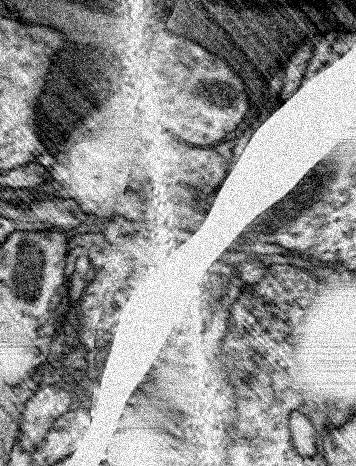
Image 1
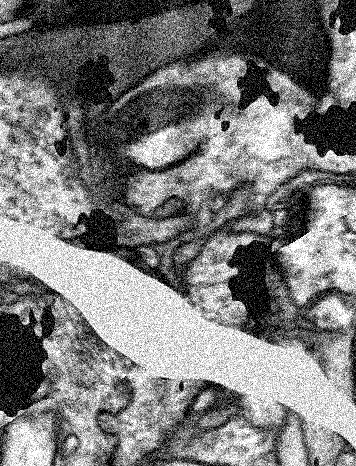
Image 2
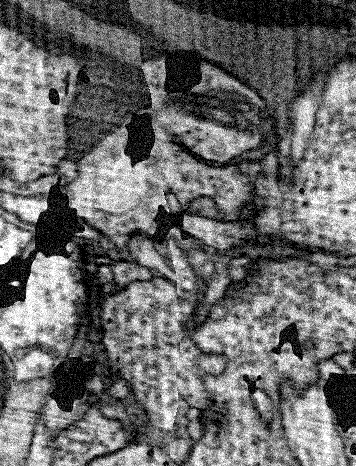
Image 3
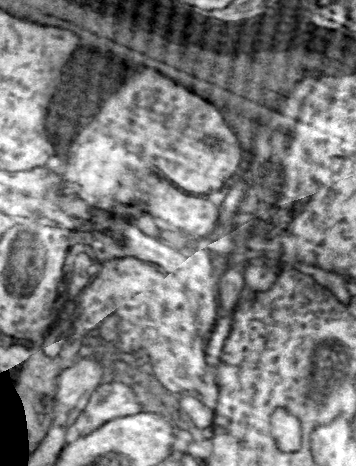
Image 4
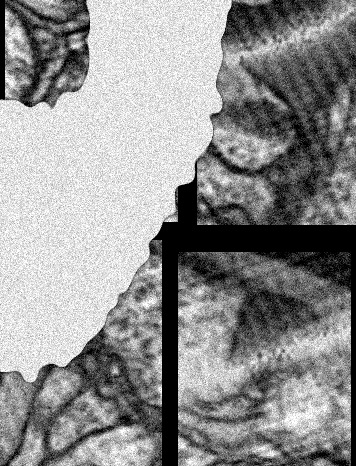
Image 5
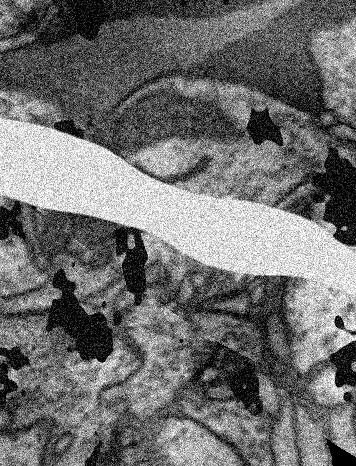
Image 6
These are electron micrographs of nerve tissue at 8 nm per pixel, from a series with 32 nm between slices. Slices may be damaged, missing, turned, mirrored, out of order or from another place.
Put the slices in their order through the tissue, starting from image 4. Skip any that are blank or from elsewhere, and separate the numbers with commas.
4, 1, 5, 3, 2, 6

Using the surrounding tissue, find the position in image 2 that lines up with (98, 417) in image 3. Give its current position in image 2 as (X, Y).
(228, 426)

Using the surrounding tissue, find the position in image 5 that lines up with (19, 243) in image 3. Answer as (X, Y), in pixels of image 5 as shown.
(203, 465)

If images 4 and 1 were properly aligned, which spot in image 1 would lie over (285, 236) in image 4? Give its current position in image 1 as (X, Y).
(285, 233)

